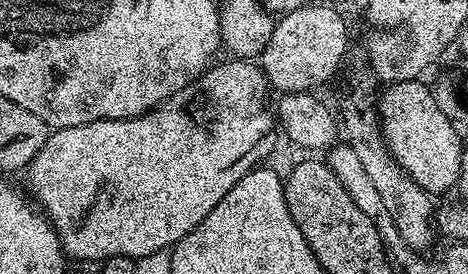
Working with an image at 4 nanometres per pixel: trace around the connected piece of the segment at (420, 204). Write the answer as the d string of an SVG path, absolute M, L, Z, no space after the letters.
M370 67L355 68L351 72L351 81L347 84L347 101L343 104L343 118L341 114L341 132L349 141L349 145L366 169L374 188L385 202L386 209L393 216L393 226L397 226L397 234L412 250L422 250L434 242L437 237L434 204L432 193L426 192L421 186L409 178L409 174L391 157L387 149L387 141L383 138L383 126L379 119L379 105L377 103L377 81Z

